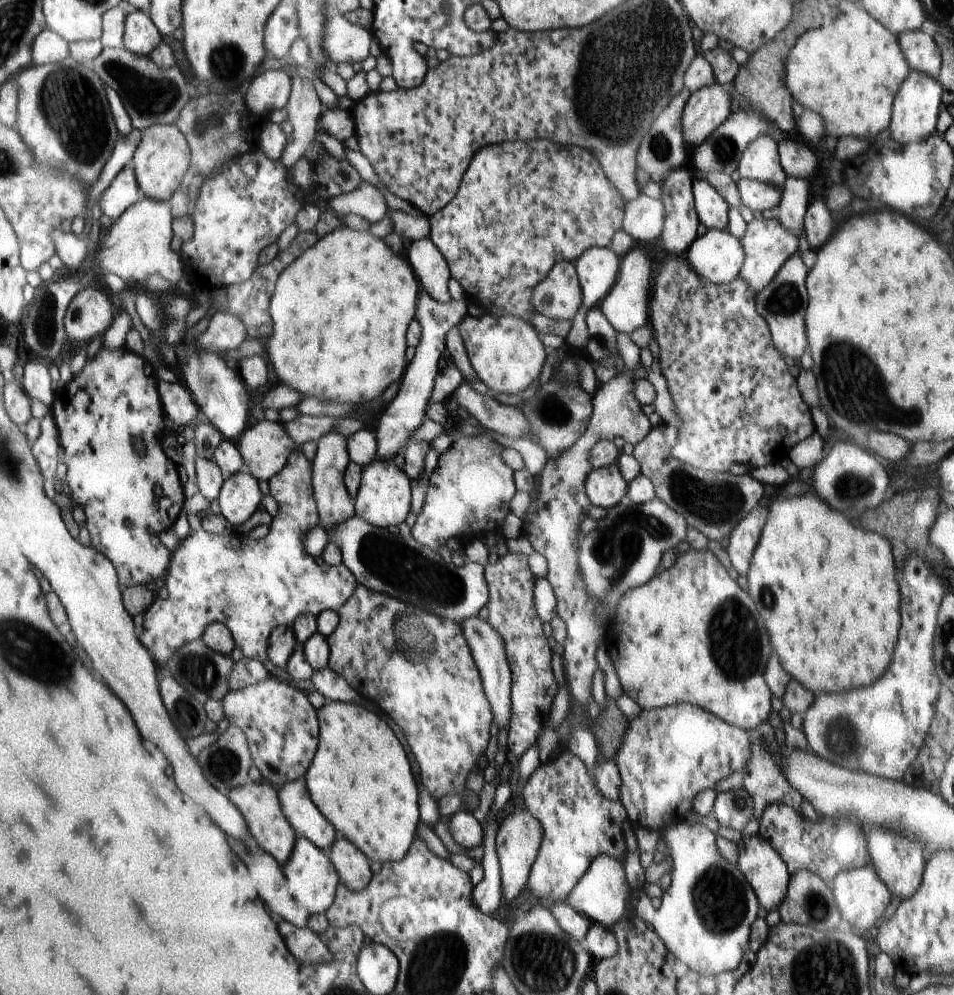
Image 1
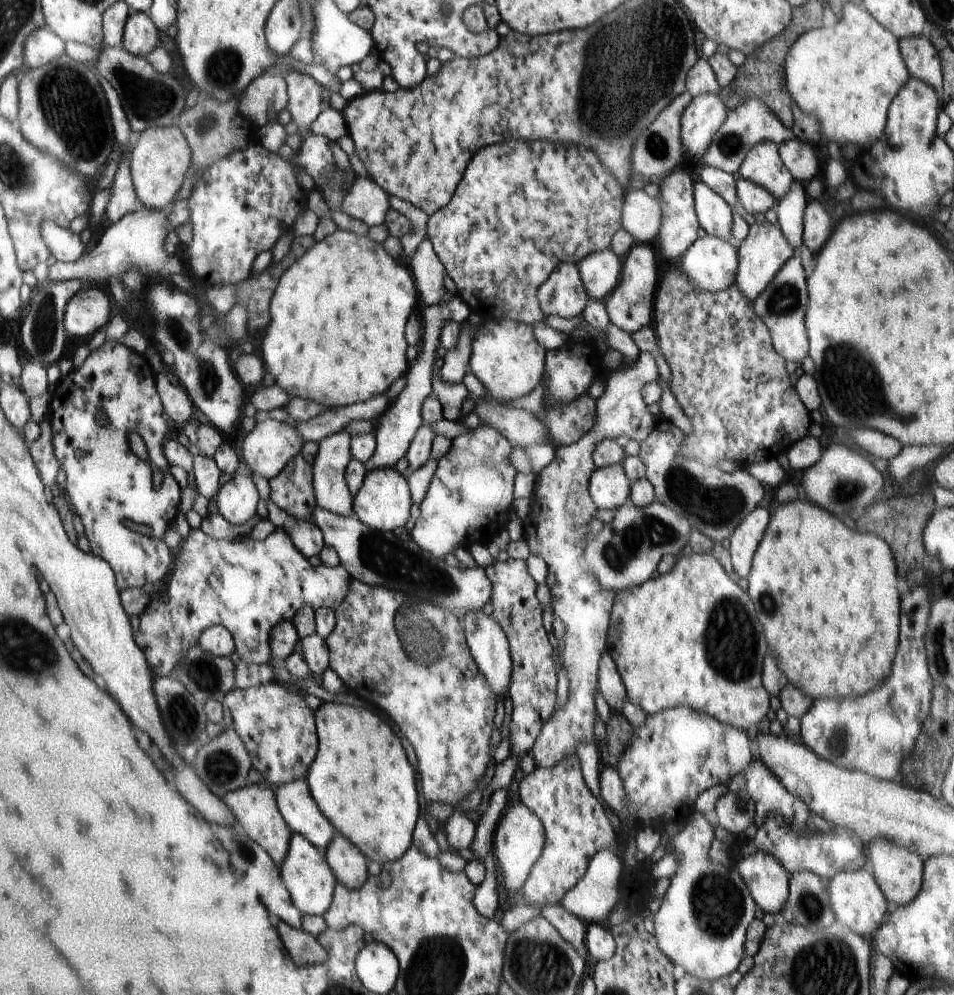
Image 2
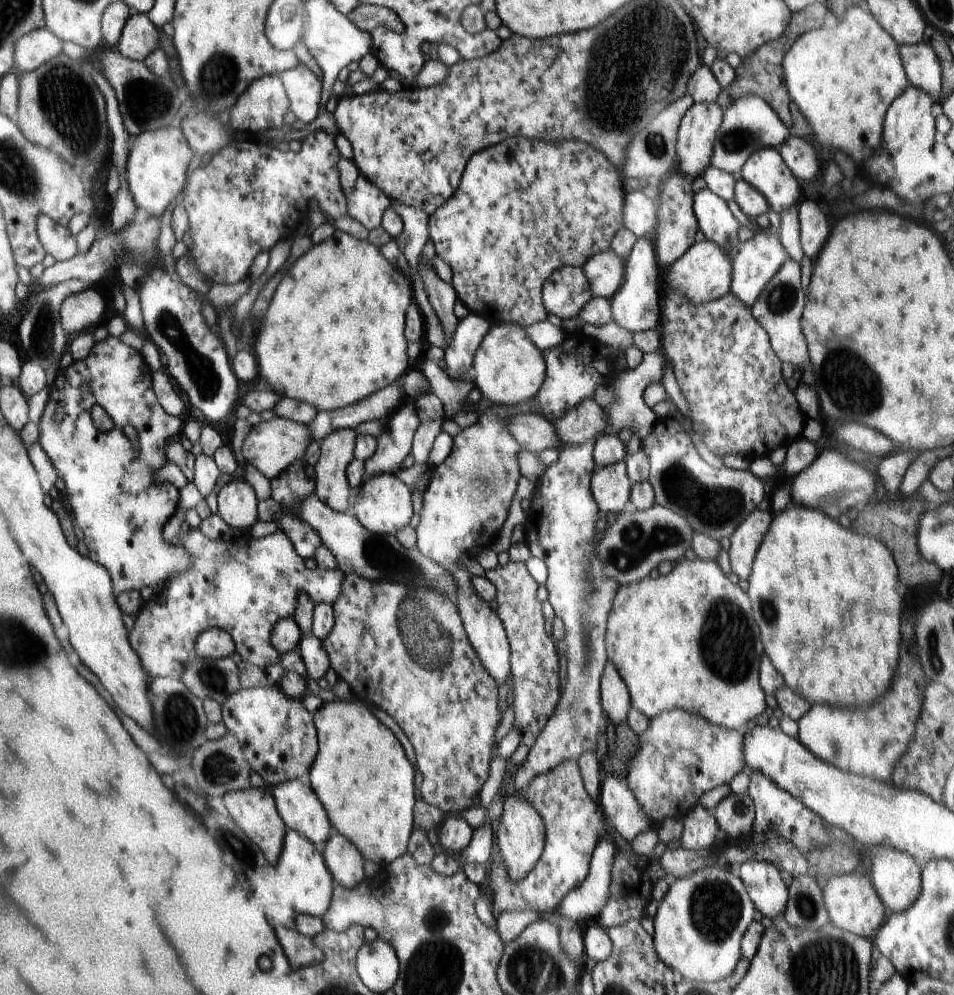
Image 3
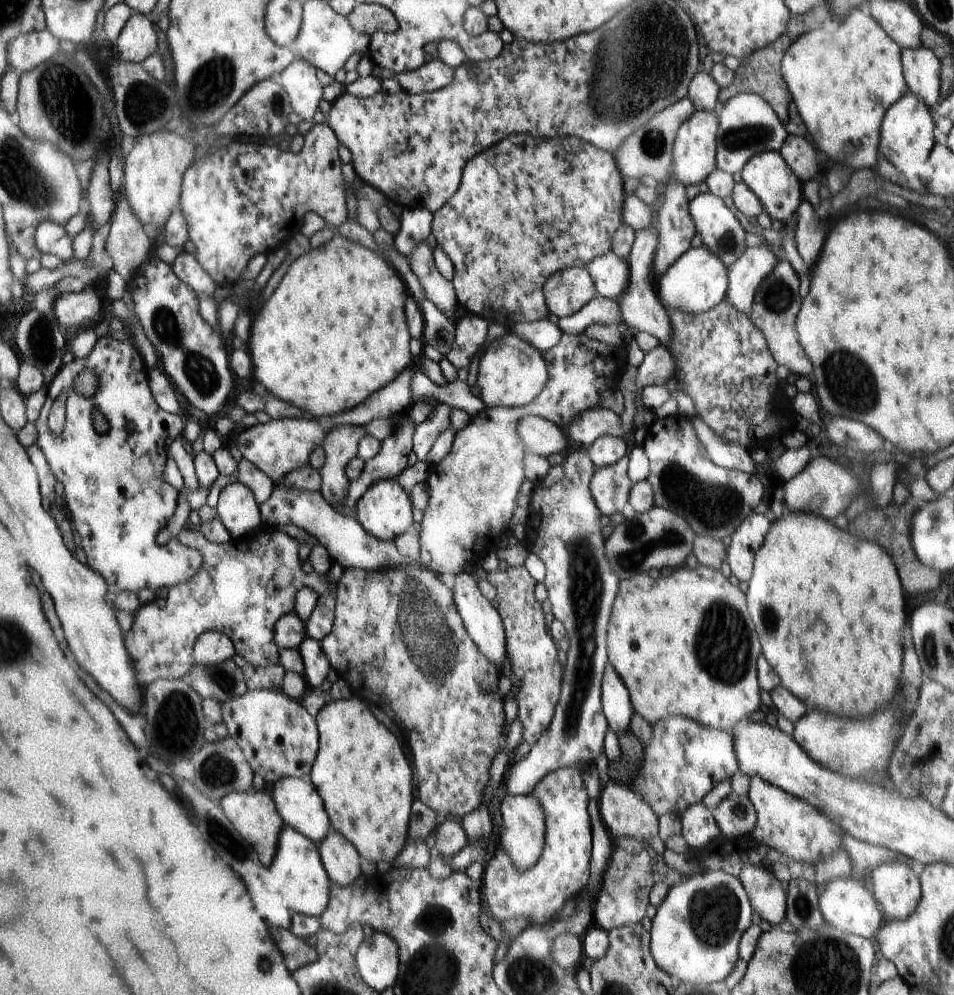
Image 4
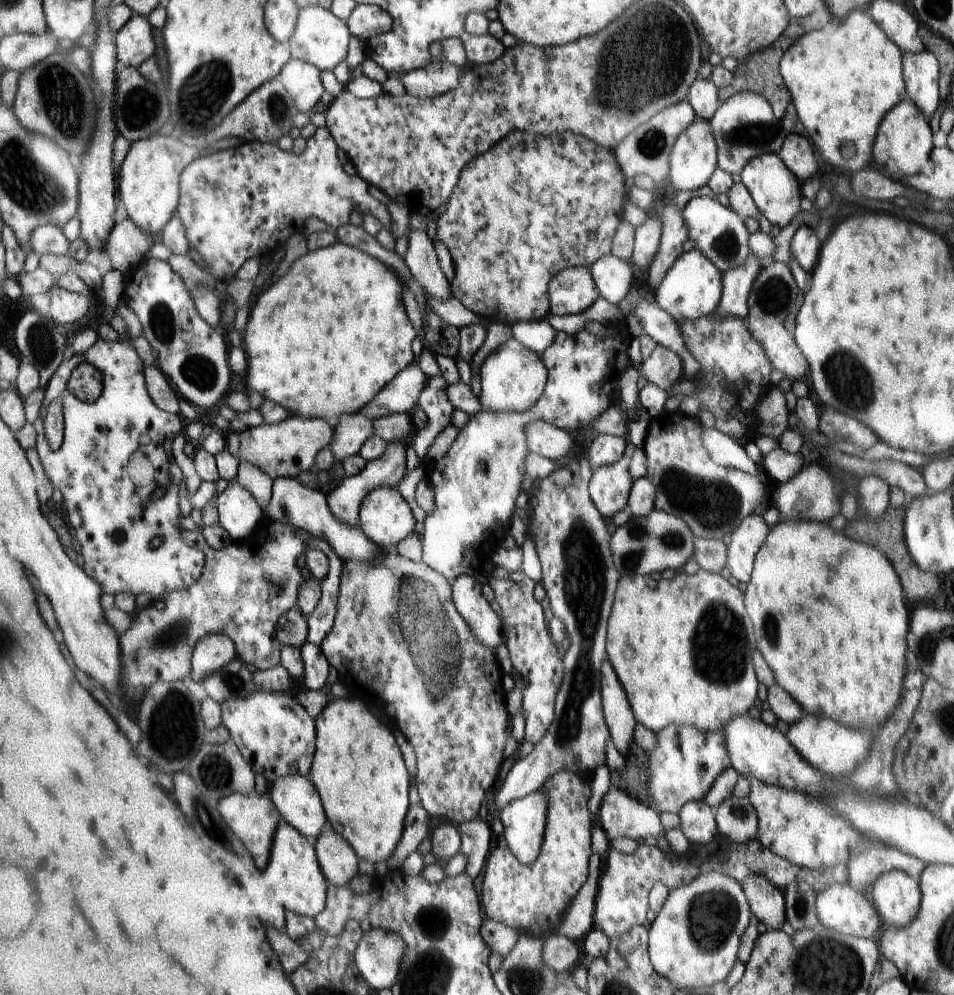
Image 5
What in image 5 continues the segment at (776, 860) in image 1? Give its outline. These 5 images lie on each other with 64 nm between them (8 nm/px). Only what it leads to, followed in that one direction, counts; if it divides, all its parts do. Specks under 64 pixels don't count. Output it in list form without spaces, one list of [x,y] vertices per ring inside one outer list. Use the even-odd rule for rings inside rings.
[[[748,873],[742,879],[746,898],[754,916],[763,922],[768,930],[780,930],[787,921],[785,917],[785,896],[773,882],[762,875]]]

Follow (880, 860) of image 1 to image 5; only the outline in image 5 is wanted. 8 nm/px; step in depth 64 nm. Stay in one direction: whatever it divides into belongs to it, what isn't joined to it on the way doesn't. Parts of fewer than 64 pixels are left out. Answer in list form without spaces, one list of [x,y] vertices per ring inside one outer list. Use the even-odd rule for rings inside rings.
[[[890,871],[880,876],[871,886],[870,896],[884,928],[906,928],[920,914],[920,882],[905,872]]]

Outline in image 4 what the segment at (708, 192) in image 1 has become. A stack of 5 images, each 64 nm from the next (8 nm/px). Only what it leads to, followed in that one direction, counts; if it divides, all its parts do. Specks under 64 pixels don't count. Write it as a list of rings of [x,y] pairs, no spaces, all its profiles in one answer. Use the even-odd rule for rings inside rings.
[[[710,192],[698,194],[689,202],[688,208],[696,232],[702,239],[702,244],[714,255],[717,255],[725,263],[726,268],[734,265],[747,248],[745,243],[746,230],[740,226],[740,222],[732,214],[732,210],[728,210],[724,206],[724,201]]]

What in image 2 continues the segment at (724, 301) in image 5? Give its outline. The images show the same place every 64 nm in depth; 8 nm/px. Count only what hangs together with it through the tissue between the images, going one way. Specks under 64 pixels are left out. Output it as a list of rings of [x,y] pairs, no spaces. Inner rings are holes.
[[[769,221],[764,224],[750,225],[748,236],[737,247],[737,253],[740,257],[734,284],[749,299],[750,303],[761,296],[773,282],[773,278],[784,268],[785,263],[795,254],[793,247],[790,246],[789,242],[786,242],[779,223],[773,224]]]

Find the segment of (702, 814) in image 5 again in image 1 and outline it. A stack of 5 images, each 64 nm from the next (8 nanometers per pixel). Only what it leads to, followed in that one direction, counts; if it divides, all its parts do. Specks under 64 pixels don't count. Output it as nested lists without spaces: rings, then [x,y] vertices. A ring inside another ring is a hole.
[[[690,819],[666,827],[664,832],[660,832],[660,836],[667,844],[667,855],[673,859],[673,865],[670,886],[663,892],[656,920],[652,920],[654,930],[657,934],[662,934],[662,942],[666,942],[666,948],[696,974],[710,976],[736,970],[745,958],[753,922],[759,916],[760,906],[753,886],[750,886],[741,867],[728,864],[718,854],[714,834],[705,825]]]

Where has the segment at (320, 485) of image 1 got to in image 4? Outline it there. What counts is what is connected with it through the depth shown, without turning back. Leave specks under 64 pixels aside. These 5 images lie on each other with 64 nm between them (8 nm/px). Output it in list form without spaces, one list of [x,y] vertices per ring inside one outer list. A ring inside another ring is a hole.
[[[341,424],[328,430],[323,440],[325,463],[319,470],[319,493],[335,508],[341,505],[348,490],[348,464],[357,456],[360,442],[366,434],[364,425]]]

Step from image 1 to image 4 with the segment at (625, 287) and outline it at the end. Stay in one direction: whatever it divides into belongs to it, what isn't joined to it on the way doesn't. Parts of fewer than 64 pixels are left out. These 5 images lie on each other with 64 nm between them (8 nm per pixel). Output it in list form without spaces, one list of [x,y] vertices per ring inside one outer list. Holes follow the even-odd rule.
[[[655,221],[635,233],[629,260],[626,262],[630,269],[629,287],[622,295],[624,298],[622,300],[619,298],[619,305],[621,306],[623,324],[626,324],[627,327],[634,327],[639,332],[655,336],[660,345],[672,349],[673,324],[671,323],[670,312],[662,308],[663,304],[658,302],[659,296],[654,294],[654,288],[652,288],[652,282],[650,282],[650,278],[652,278],[652,260],[656,256],[658,243],[659,230]]]

